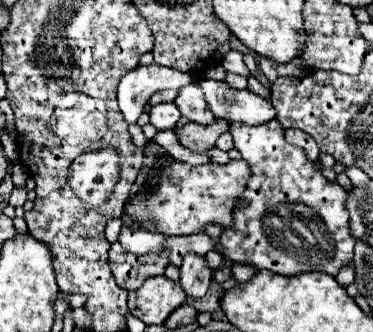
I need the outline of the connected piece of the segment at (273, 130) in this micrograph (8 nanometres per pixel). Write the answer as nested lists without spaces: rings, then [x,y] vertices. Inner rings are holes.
[[[276,119],[260,127],[230,125],[228,131],[234,137],[234,147],[242,153],[242,159],[250,165],[252,175],[248,179],[244,193],[236,199],[234,221],[228,229],[222,231],[218,251],[230,261],[254,263],[256,269],[268,269],[278,275],[322,271],[336,277],[344,265],[352,265],[356,241],[352,241],[352,235],[348,233],[348,211],[344,209],[346,191],[338,183],[324,179],[314,169],[304,149],[290,145],[284,139],[284,129]]]

